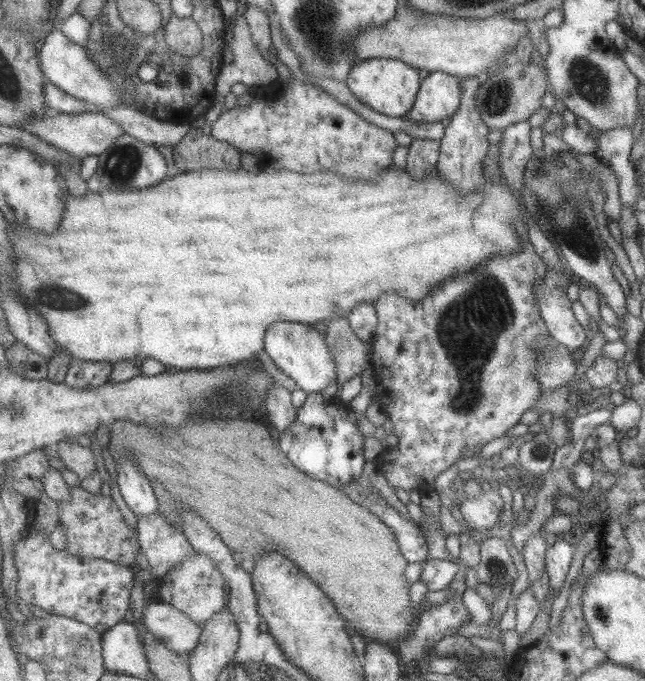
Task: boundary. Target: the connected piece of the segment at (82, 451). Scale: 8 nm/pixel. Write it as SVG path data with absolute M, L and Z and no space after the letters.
M61 441L58 445L60 458L67 468L78 474L81 480L94 476L97 472L97 464L91 447L70 441Z

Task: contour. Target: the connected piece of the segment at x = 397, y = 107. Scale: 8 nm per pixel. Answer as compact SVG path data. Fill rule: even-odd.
M370 58L357 63L350 72L347 84L367 106L386 114L388 117L406 116L414 107L422 87L421 72L410 64L397 59Z

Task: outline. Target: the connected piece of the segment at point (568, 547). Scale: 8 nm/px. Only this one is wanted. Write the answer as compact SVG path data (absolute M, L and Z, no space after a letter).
M563 533L556 535L553 545L546 547L545 568L548 576L548 590L556 597L568 573L574 545L563 539Z

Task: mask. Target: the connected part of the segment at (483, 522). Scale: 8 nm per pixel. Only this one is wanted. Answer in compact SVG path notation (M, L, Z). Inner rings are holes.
M468 479L462 485L465 500L458 506L462 518L477 532L485 532L497 524L502 501L496 487L485 486L477 479Z

